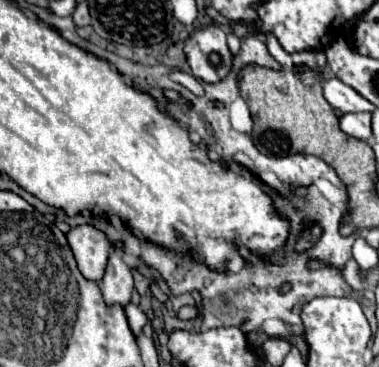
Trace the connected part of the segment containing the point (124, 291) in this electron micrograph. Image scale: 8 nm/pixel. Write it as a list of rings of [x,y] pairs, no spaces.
[[[114,242],[100,288],[102,288],[102,296],[108,304],[126,306],[130,302],[134,282],[132,282],[132,270],[128,268],[128,264],[124,262],[122,256],[124,256],[124,244]]]

